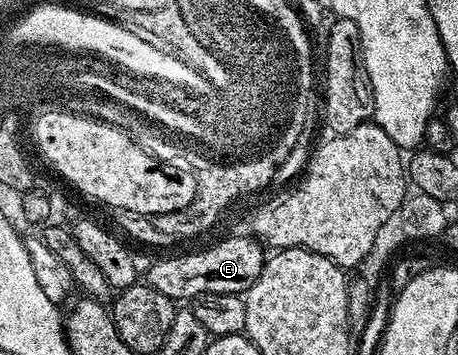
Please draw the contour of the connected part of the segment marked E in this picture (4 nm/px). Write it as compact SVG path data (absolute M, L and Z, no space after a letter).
M253 237L246 238L226 238L223 242L218 242L215 246L210 246L207 250L194 250L191 254L174 254L171 258L154 260L151 268L144 274L145 281L156 292L164 292L164 296L175 300L187 298L193 300L199 298L201 294L211 294L212 292L228 292L229 294L245 295L246 291L252 288L252 284L258 282L258 277L262 267L266 265L267 255L264 251L263 243Z

